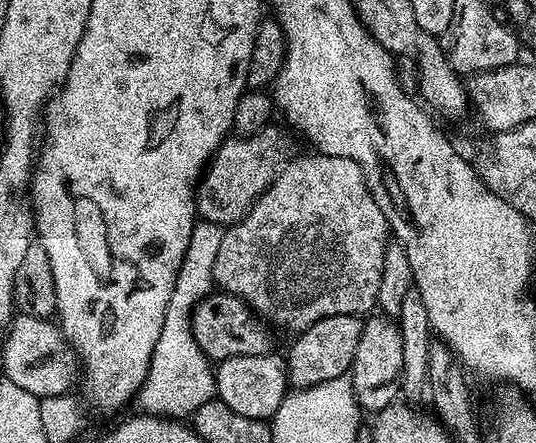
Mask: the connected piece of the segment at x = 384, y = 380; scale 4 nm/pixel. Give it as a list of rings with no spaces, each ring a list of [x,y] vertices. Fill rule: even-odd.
[[[371,315],[363,321],[361,339],[357,342],[357,355],[353,355],[351,364],[351,386],[355,392],[355,402],[360,410],[374,415],[386,405],[392,404],[400,396],[397,384],[403,375],[401,359],[401,331],[398,324],[386,315]],[[396,396],[396,397],[395,397]]]

